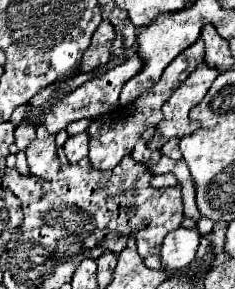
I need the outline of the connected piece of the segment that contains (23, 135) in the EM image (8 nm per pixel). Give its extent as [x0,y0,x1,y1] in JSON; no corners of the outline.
[16,121,36,149]

